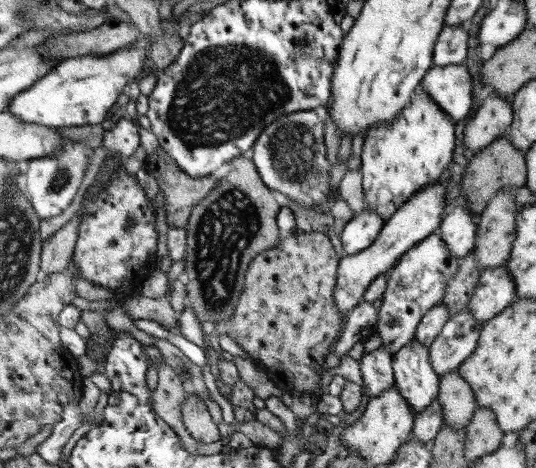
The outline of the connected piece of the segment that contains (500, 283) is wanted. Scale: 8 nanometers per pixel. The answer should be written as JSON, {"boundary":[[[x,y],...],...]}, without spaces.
{"boundary":[[[505,264],[499,267],[488,267],[479,274],[477,285],[473,288],[473,293],[469,296],[469,301],[465,309],[471,314],[473,319],[485,323],[501,310],[504,310],[515,300],[514,285],[512,277],[506,272]]]}

